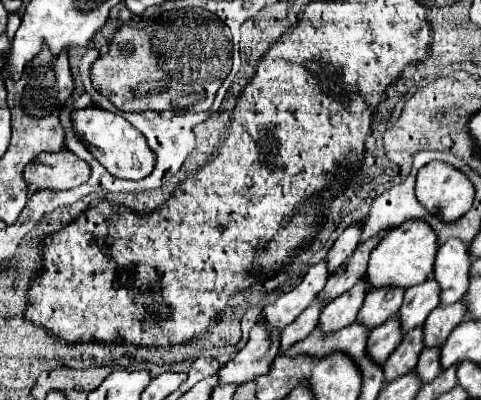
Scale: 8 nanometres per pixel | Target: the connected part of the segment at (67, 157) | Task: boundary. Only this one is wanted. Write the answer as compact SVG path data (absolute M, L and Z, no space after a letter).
M69 150L41 154L23 172L33 190L71 190L91 176L91 166Z

